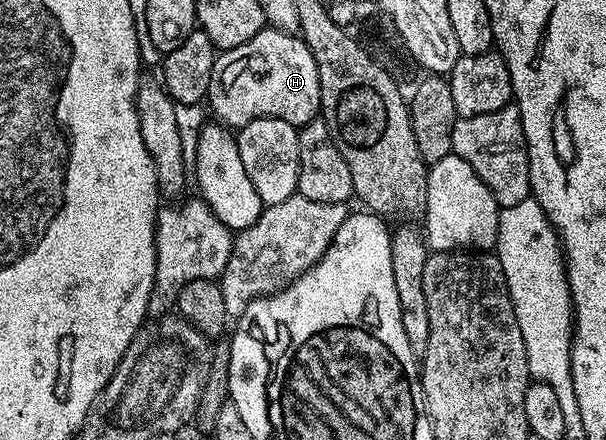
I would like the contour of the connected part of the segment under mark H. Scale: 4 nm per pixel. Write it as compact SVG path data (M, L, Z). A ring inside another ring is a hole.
M264 27L250 42L227 49L210 74L207 107L217 121L233 130L265 116L303 126L320 112L320 79L314 54L299 35Z

